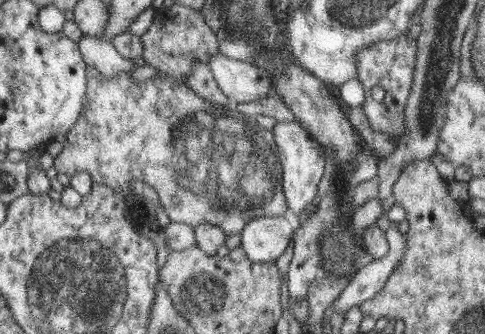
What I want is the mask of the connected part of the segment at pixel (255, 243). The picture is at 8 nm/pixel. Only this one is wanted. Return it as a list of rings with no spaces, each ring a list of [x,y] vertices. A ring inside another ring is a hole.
[[[267,215],[247,223],[241,233],[241,244],[251,262],[277,260],[291,244],[293,226],[283,215]]]

